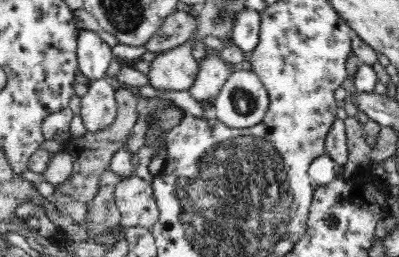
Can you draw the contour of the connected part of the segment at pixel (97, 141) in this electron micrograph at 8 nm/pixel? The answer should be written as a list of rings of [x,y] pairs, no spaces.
[[[116,87],[115,98],[118,104],[117,116],[114,122],[100,132],[86,132],[83,136],[71,137],[64,144],[64,152],[73,159],[73,172],[68,180],[62,184],[54,185],[54,193],[48,201],[54,205],[58,215],[73,220],[73,224],[84,226],[91,202],[97,195],[100,177],[110,169],[112,157],[128,142],[133,133],[134,125],[138,120],[138,93],[133,88]]]

